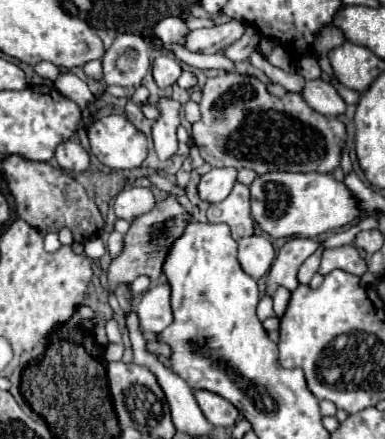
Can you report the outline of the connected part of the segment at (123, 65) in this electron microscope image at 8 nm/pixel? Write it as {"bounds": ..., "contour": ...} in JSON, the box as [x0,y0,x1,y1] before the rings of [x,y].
{"bounds":[103,35,151,87],"contour":[[[117,35],[113,45],[103,55],[103,81],[107,85],[139,87],[145,73],[151,69],[151,47],[137,35]]]}

